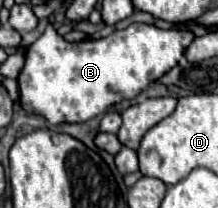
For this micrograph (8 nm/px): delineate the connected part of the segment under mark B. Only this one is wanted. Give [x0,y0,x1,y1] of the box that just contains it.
[17,24,193,124]

